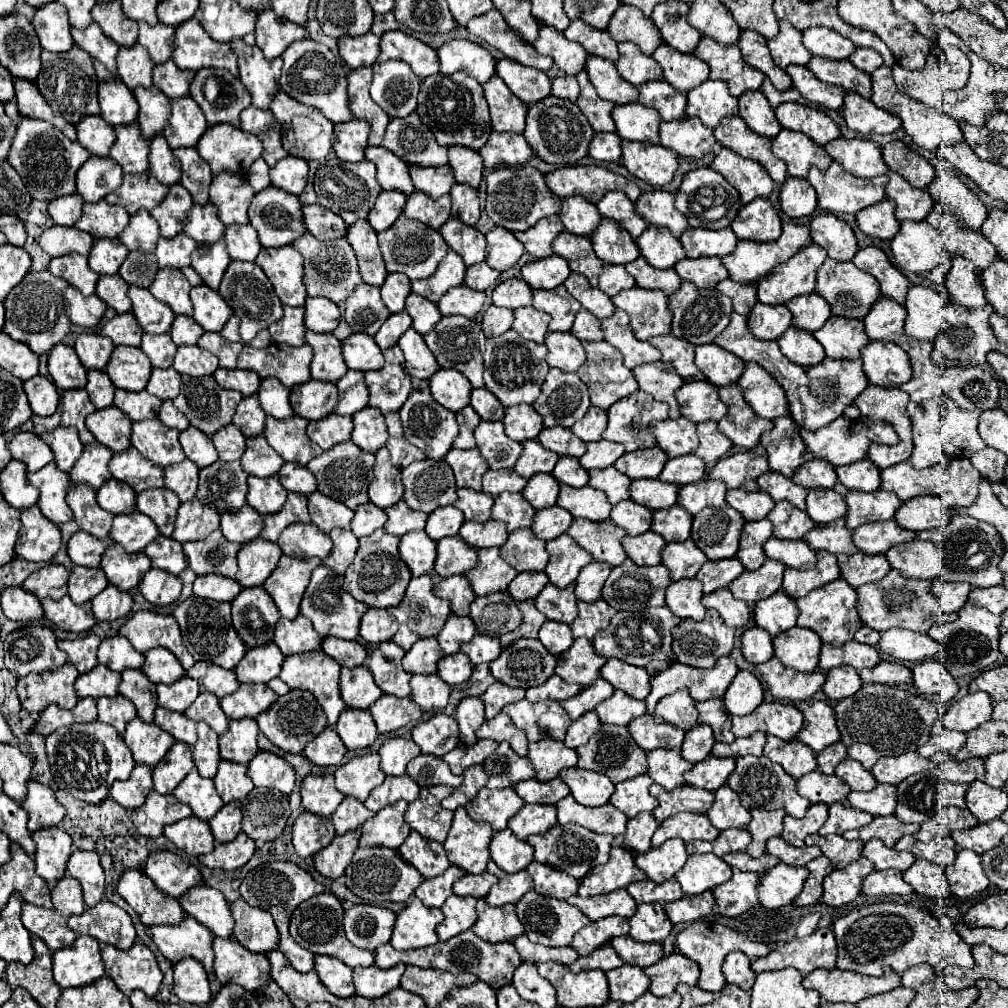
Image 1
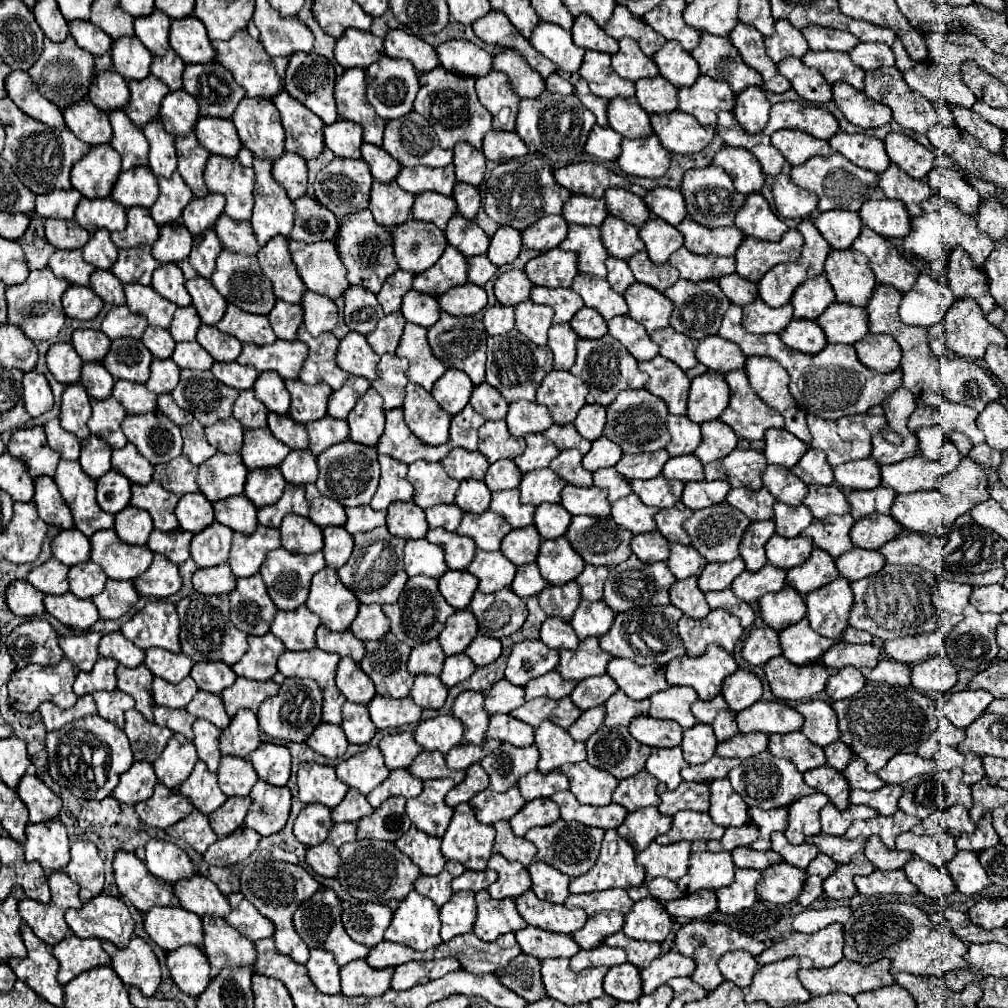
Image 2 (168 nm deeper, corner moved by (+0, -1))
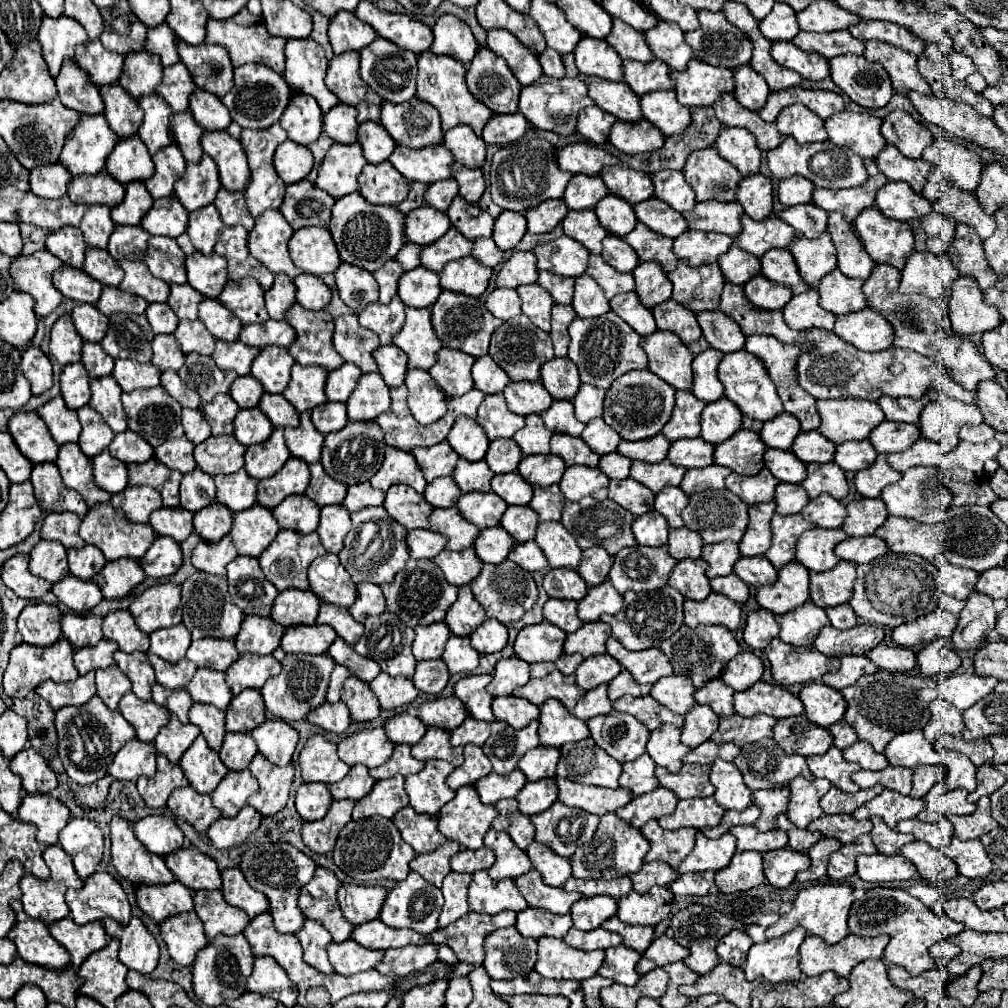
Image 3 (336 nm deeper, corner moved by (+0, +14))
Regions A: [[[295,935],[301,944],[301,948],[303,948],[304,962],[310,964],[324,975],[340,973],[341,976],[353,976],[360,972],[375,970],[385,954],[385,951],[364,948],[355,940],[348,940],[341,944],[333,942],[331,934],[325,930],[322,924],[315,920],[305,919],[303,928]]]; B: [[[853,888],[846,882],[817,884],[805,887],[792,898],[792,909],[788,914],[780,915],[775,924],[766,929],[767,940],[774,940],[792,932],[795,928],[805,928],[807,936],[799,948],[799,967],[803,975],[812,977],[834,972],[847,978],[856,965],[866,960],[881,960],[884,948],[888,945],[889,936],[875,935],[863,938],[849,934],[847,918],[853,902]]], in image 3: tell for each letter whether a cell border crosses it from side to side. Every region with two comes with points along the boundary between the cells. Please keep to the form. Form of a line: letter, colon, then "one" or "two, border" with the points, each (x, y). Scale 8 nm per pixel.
A: two, border (333, 943), (327, 947), (326, 953), (328, 961), (335, 972)
B: two, border (807, 935), (815, 935), (828, 944), (836, 943), (846, 935), (849, 935)

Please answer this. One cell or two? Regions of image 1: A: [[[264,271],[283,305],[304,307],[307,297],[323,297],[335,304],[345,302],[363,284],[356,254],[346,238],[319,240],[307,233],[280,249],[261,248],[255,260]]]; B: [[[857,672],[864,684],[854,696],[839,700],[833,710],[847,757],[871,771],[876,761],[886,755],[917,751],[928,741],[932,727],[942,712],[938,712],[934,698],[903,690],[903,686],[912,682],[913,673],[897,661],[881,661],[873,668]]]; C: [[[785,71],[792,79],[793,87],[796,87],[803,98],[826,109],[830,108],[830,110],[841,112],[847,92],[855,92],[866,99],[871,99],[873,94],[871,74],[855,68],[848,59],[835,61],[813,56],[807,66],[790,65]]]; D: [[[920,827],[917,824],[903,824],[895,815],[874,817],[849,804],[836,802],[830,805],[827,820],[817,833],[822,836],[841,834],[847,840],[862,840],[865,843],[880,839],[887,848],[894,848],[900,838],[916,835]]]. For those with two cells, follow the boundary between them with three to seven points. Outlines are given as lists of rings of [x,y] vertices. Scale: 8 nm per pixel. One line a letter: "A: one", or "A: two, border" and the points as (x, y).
A: two, border (290, 245), (301, 255), (302, 281), (307, 296)
B: two, border (864, 684), (881, 683), (901, 687)
C: two, border (807, 65), (820, 80), (828, 84), (838, 85), (846, 92)
D: two, border (874, 817), (866, 825), (847, 829), (842, 834)

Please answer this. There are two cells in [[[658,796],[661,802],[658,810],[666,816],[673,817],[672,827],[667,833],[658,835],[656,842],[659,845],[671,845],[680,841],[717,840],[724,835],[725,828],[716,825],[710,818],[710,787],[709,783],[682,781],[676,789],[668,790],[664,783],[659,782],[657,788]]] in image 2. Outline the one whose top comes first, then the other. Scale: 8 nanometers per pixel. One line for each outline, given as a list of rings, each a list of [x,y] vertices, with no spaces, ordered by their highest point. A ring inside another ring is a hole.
[[[683,780],[679,787],[668,790],[664,783],[659,782],[657,793],[661,799],[658,810],[663,815],[673,817],[679,811],[685,810],[709,812],[709,783]]]
[[[679,811],[673,816],[672,827],[667,833],[658,835],[659,845],[671,845],[680,841],[717,840],[724,835],[725,828],[716,825],[709,812]]]

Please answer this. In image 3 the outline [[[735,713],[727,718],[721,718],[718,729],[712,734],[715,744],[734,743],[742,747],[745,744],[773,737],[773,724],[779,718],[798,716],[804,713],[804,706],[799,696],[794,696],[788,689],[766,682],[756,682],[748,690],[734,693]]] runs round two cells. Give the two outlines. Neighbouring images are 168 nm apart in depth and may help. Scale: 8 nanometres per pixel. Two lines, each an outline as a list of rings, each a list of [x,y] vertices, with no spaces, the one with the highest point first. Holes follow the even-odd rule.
[[[759,681],[748,690],[734,693],[734,711],[744,718],[763,713],[779,719],[803,714],[804,706],[787,688]]]
[[[734,713],[727,718],[721,718],[718,729],[712,734],[715,744],[734,743],[742,747],[745,744],[773,737],[773,724],[776,718],[768,714],[757,714],[752,718],[744,718]]]

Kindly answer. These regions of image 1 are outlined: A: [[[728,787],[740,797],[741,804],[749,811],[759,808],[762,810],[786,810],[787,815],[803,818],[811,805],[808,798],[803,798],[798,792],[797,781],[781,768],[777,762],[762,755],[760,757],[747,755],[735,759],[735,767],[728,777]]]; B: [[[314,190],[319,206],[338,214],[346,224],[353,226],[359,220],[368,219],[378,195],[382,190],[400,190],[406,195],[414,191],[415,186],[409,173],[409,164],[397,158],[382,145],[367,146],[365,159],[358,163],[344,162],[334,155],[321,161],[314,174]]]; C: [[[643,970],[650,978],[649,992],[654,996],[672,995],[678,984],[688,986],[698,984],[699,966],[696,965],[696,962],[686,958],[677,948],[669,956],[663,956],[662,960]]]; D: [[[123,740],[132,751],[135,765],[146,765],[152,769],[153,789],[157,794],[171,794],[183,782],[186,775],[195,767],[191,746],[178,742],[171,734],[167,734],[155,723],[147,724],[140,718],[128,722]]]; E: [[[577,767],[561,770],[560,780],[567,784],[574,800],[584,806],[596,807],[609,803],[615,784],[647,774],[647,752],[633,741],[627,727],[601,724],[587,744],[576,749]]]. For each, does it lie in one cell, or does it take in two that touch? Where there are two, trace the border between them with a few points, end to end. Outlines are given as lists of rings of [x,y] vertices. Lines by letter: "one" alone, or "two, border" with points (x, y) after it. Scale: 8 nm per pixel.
A: one
B: two, border (364, 159), (368, 159), (375, 165), (375, 179), (382, 189)
C: one
D: two, border (176, 740), (164, 757), (154, 767), (150, 768)
E: two, border (577, 767), (603, 773), (614, 785)

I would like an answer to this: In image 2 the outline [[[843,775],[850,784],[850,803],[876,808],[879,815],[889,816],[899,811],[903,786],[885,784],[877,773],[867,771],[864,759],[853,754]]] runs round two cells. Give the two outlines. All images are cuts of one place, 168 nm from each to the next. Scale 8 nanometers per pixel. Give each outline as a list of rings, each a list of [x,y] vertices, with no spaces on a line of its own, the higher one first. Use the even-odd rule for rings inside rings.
[[[853,754],[852,760],[845,767],[843,775],[850,784],[851,789],[860,789],[866,792],[876,791],[884,787],[884,781],[877,773],[867,771],[867,764],[864,759]]]
[[[884,784],[876,791],[866,792],[860,789],[851,789],[850,803],[854,805],[868,805],[876,808],[879,815],[889,816],[899,811],[899,800],[903,793],[903,786]]]

